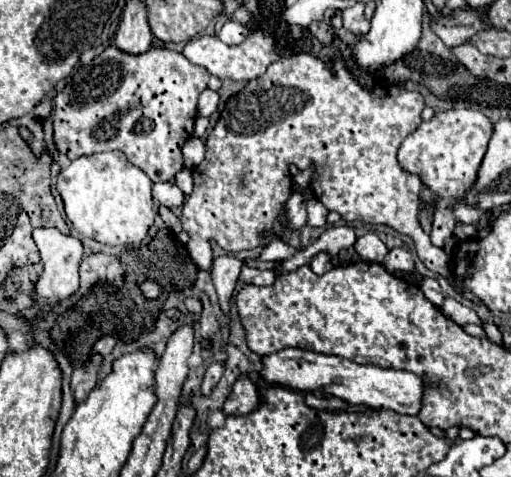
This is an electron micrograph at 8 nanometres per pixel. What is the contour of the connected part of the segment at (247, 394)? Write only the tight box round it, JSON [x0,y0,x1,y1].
[225,375,257,415]

